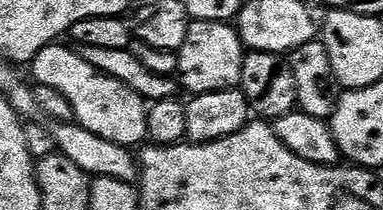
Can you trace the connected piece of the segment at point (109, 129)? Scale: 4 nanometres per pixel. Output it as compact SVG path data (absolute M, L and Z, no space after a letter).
M52 45L41 49L41 53L37 53L37 57L32 59L29 64L32 75L30 78L38 85L49 85L49 89L57 89L57 93L63 94L69 100L69 105L73 105L75 122L79 126L89 129L89 133L97 133L97 137L105 137L105 141L113 141L122 147L138 148L147 139L148 104L145 100L136 91L129 89L129 85L93 69L93 65L89 65L89 61L85 61L79 56L78 50L72 49L70 46L67 46L68 48L59 46L63 45Z

